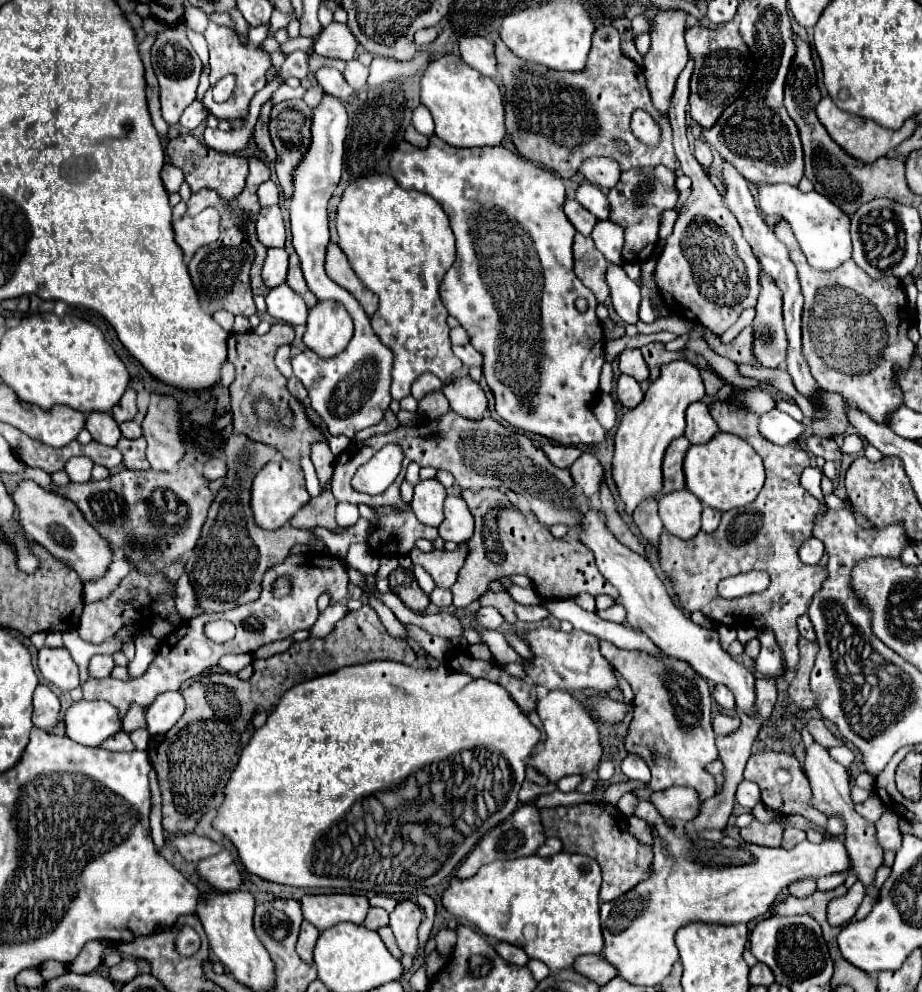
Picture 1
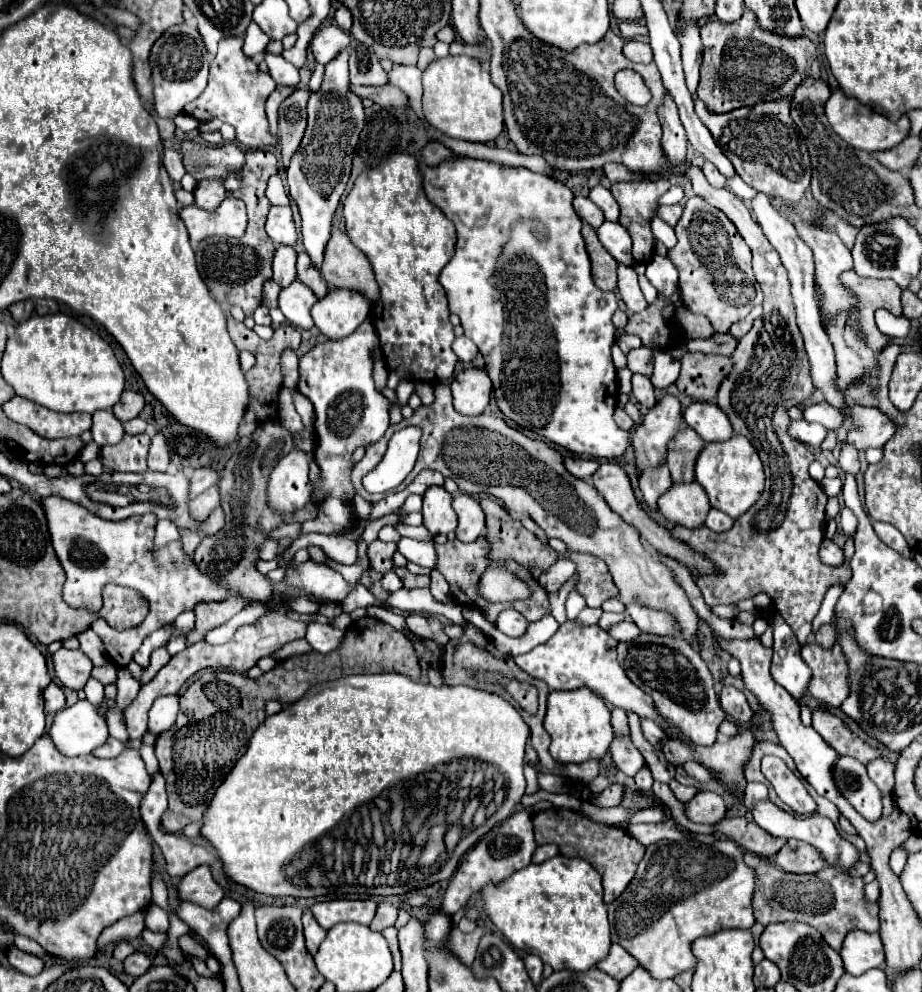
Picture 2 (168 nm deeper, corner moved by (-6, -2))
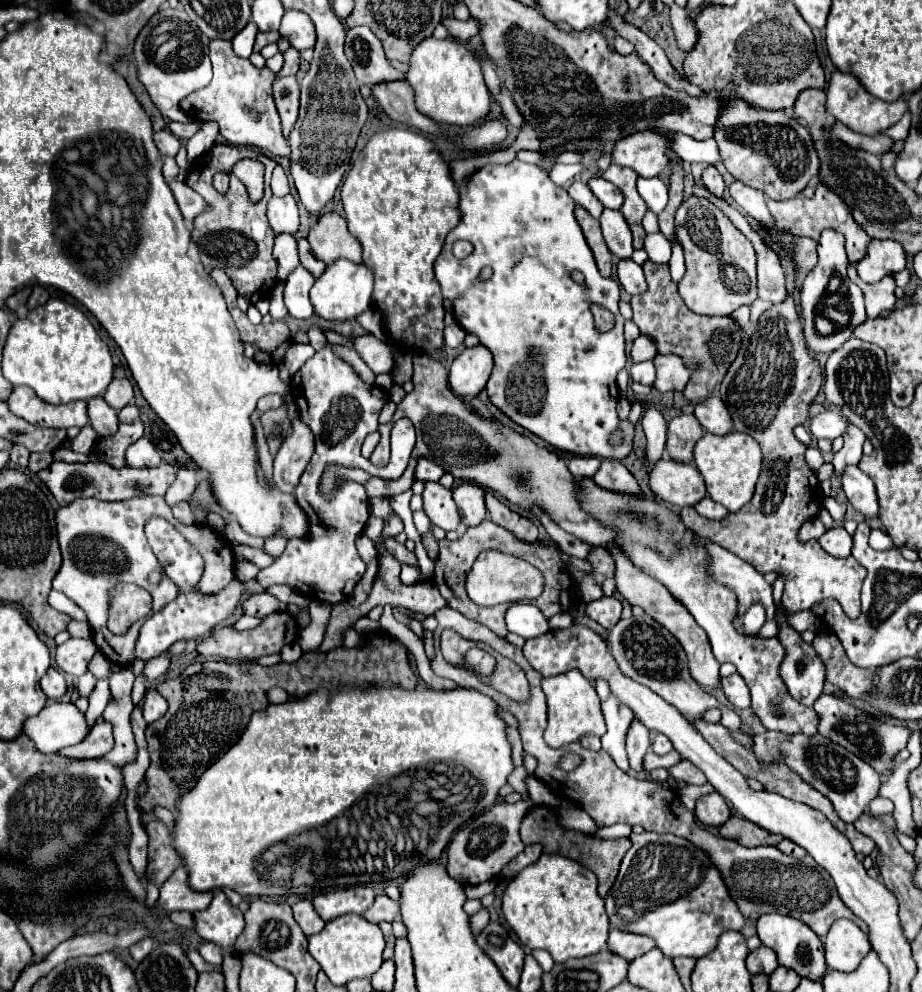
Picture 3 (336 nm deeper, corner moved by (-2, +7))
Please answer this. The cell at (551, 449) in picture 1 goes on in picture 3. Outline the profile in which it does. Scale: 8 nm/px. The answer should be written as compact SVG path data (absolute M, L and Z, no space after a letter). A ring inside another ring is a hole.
M571 456L571 460L567 462L569 472L575 478L591 478L597 472L599 464L601 464L601 460L593 458L593 456Z

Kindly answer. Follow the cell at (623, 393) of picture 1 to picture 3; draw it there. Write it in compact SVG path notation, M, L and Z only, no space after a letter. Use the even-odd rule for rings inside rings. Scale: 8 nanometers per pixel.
M639 362L631 366L631 378L641 384L653 384L655 382L655 368L653 362Z

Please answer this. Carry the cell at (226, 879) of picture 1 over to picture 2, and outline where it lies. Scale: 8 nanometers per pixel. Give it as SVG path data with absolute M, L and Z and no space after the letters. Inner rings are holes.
M207 865L193 869L187 873L177 889L179 901L189 901L195 905L201 905L205 909L213 909L221 899L225 897L225 891L213 881L211 869Z

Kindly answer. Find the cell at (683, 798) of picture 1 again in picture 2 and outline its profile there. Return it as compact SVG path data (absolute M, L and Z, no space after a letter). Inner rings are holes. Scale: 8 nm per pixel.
M711 791L697 793L695 799L691 799L691 803L687 803L687 817L693 823L715 825L725 817L725 813L727 813L727 807L725 807L723 797L719 797L717 793L711 793Z

